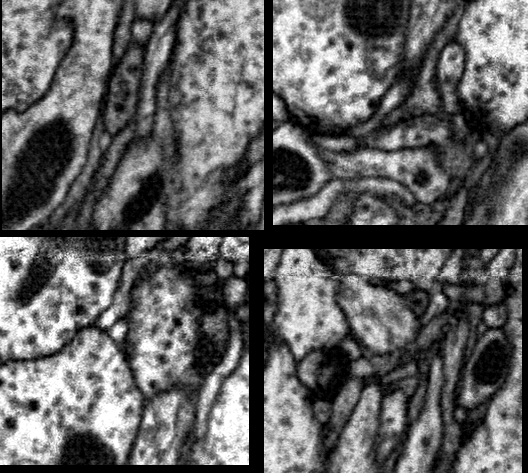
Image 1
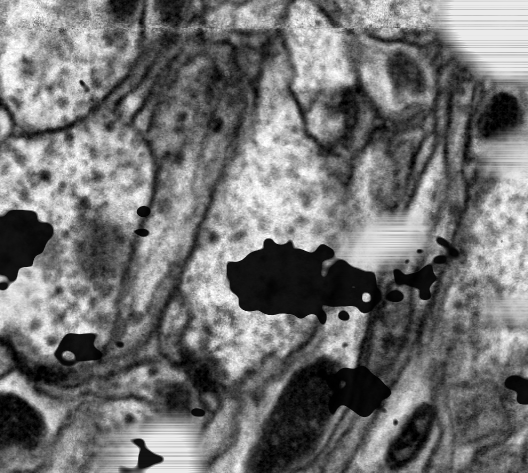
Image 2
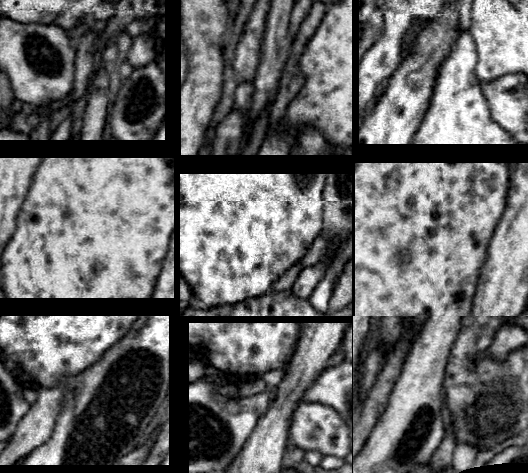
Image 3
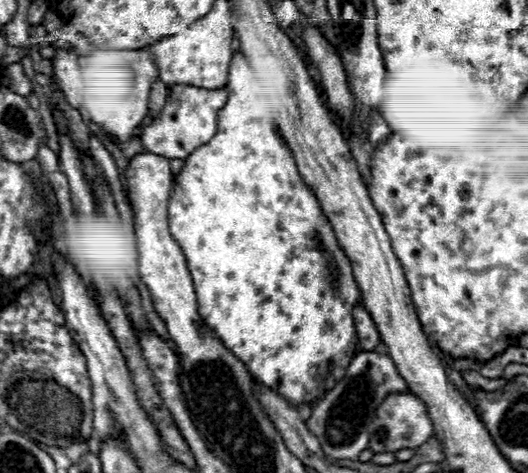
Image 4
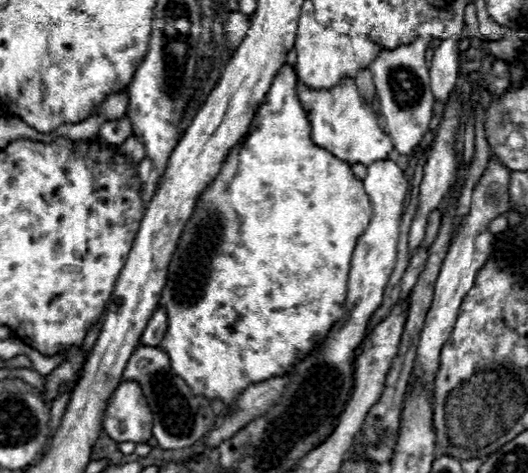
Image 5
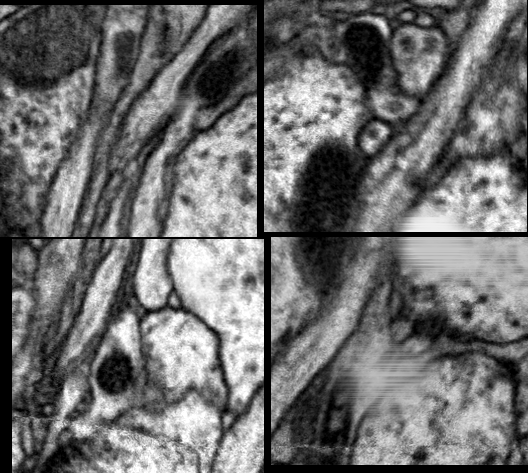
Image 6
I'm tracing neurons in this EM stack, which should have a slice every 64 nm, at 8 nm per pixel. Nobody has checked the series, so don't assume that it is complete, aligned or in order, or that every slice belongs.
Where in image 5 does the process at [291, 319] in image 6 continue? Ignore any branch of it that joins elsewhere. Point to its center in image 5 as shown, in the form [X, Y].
[258, 279]

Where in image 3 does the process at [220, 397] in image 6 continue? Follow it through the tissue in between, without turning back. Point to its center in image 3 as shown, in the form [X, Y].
[515, 101]

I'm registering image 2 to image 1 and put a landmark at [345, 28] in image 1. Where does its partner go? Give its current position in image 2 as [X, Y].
[73, 277]

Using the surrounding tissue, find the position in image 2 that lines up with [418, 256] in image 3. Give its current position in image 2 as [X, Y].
[63, 251]

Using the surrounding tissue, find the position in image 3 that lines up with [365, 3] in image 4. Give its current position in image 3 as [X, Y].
[335, 184]

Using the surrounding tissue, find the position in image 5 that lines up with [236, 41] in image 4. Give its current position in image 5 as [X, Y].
[290, 47]

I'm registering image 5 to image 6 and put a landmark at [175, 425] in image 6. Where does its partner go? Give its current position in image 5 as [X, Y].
[341, 48]

